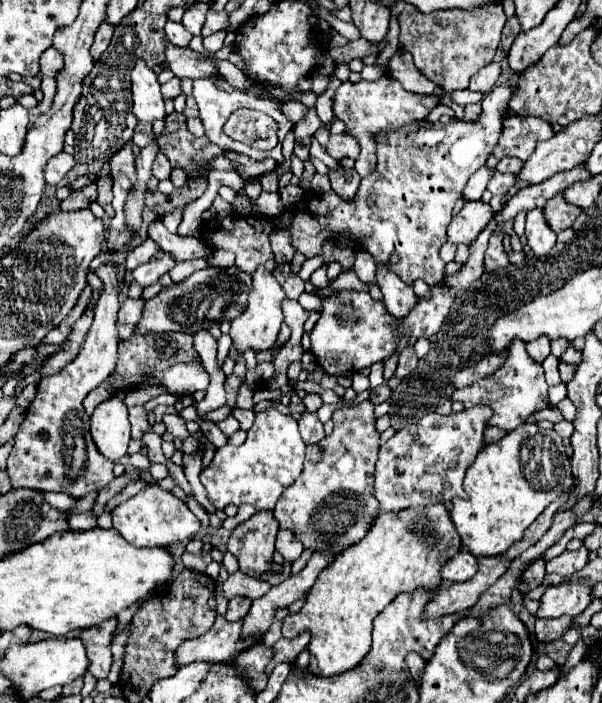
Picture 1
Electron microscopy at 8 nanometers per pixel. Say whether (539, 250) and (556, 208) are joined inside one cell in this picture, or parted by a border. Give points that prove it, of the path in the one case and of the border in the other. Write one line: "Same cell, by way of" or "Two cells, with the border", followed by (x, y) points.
Two cells, with the border (541, 209), (546, 221), (546, 226), (549, 226), (550, 230), (553, 230), (554, 234), (557, 234)

